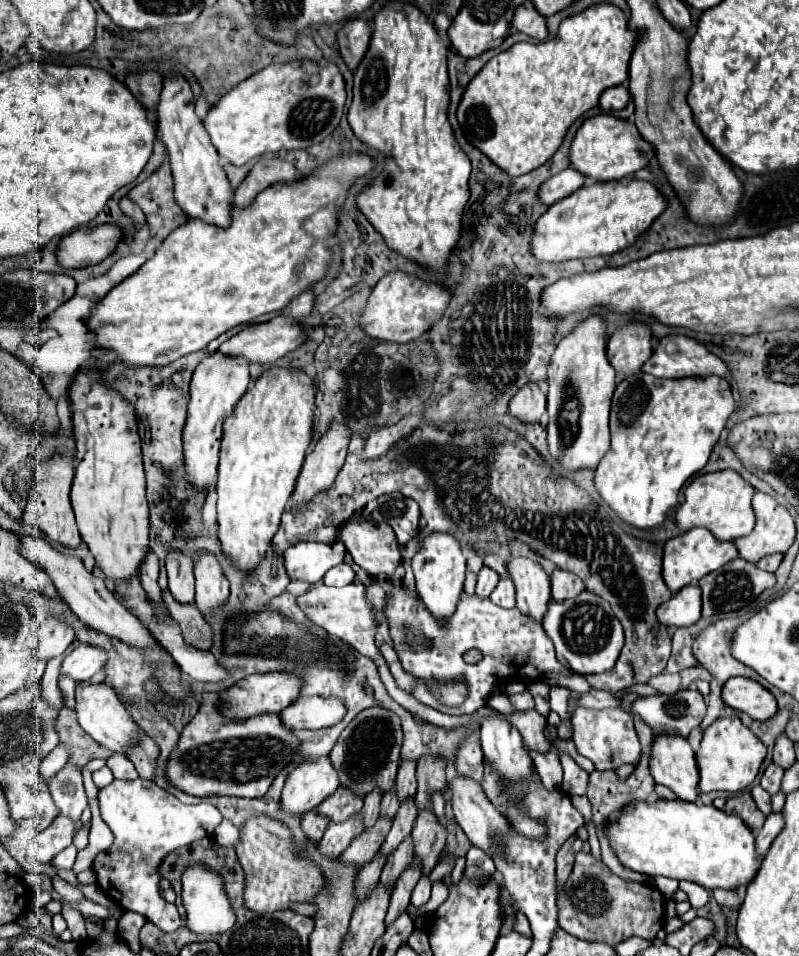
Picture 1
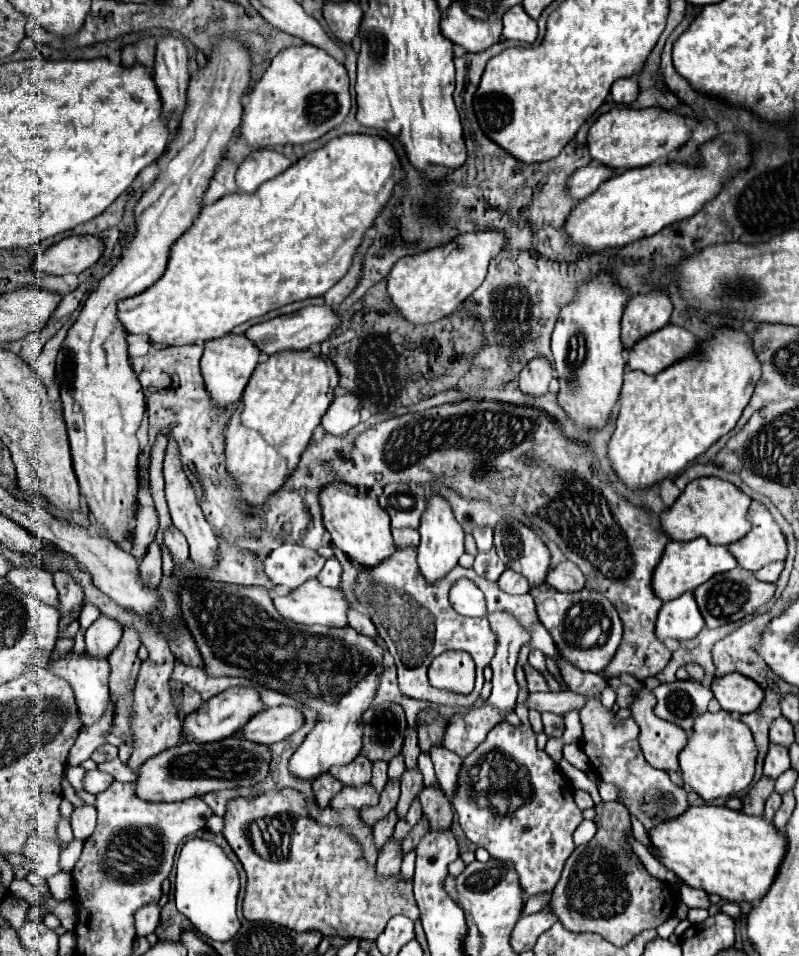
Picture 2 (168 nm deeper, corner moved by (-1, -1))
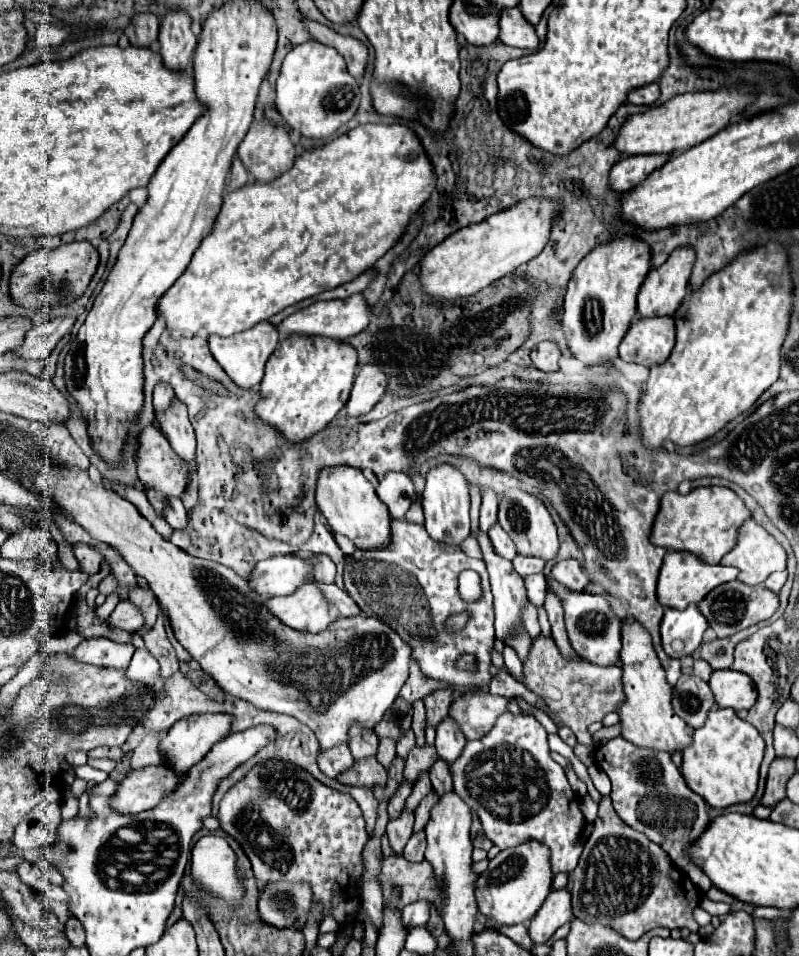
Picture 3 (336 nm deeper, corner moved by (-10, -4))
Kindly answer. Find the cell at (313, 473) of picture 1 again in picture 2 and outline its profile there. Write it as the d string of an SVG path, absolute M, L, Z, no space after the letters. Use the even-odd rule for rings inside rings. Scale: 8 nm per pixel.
M342 394L342 396L336 396L330 404L330 408L326 410L326 414L322 418L322 428L324 428L324 432L328 432L332 436L344 436L358 422L360 422L358 398L350 396L350 394Z

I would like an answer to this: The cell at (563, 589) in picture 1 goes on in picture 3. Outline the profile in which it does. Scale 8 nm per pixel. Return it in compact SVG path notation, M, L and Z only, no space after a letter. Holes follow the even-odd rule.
M575 559L557 561L551 569L551 575L553 575L555 581L559 581L561 585L565 585L571 591L583 591L589 583L585 573L581 571L581 563L575 561Z

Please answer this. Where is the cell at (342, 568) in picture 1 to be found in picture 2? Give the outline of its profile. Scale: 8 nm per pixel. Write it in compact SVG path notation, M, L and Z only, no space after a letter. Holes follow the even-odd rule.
M336 558L326 560L322 572L318 574L318 580L320 580L324 586L338 588L340 582L342 582L342 564L340 564Z

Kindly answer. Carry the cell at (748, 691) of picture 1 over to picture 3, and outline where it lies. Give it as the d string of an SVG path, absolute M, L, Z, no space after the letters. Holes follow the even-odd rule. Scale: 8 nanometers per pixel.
M717 669L711 673L709 687L719 707L731 707L735 711L749 709L755 705L757 691L745 673L735 669Z

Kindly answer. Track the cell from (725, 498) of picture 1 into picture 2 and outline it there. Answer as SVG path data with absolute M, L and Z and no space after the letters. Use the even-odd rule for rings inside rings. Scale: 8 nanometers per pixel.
M698 478L692 480L672 508L664 510L660 516L664 532L672 540L694 540L698 536L708 538L710 544L728 546L734 540L740 540L750 532L750 520L746 518L750 496L744 494L738 486L722 478Z

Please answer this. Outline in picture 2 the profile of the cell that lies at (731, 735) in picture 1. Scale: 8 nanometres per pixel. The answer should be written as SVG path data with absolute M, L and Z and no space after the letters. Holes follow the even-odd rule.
M720 710L716 714L706 712L694 722L694 734L678 758L684 782L690 784L708 802L720 796L732 796L750 786L754 778L758 748L750 728L744 722L734 720L730 712Z

